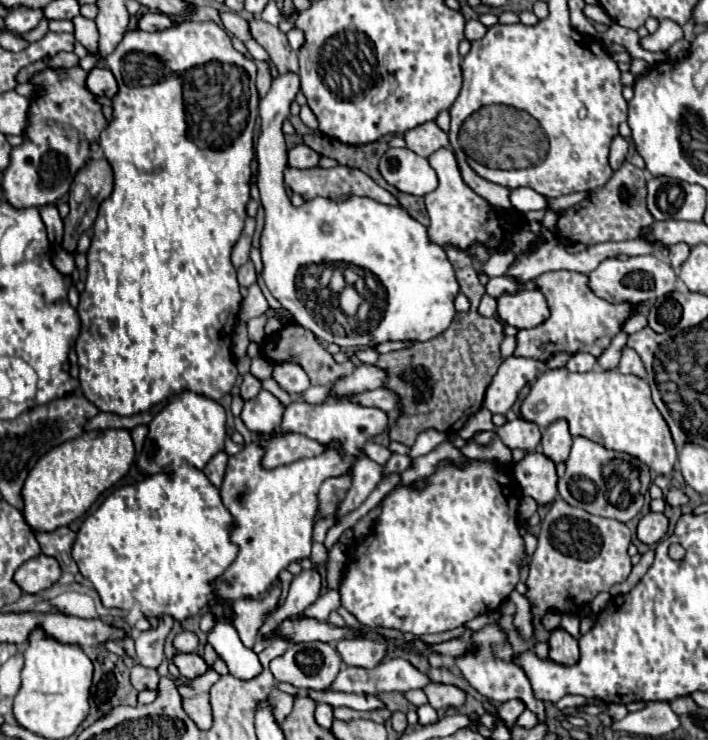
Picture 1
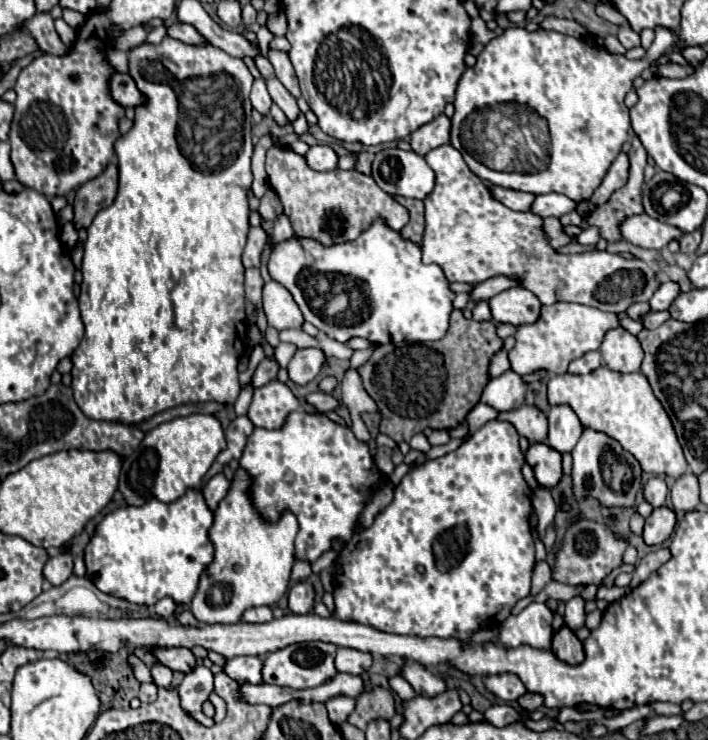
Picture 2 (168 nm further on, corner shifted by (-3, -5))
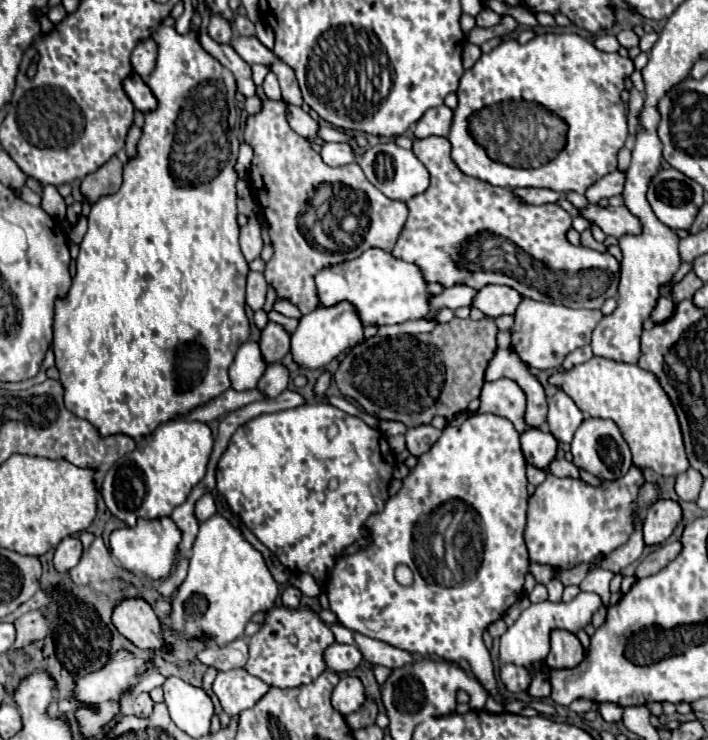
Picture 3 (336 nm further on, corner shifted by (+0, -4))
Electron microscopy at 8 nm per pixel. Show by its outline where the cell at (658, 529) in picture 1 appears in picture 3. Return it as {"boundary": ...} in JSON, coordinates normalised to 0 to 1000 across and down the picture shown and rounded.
{"boundary":[[[927,676],[910,697],[910,732],[915,738],[935,735],[963,703],[963,686],[952,676]]]}

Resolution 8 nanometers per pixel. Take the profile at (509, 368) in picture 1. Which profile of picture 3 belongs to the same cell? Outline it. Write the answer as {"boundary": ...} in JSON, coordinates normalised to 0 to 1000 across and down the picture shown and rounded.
{"boundary":[[[720,511],[684,516],[684,524],[678,532],[678,551],[675,551],[674,558],[688,557],[701,559],[701,562],[716,564],[734,586],[746,578],[740,573],[743,532]]]}

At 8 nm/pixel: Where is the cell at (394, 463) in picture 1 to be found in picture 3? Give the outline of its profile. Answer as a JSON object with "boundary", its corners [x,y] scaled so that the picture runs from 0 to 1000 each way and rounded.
{"boundary":[[[607,573],[576,578],[576,584],[573,584],[573,603],[576,603],[579,614],[593,616],[593,614],[599,614],[599,611],[605,611],[610,605],[610,600],[621,592],[621,586],[624,584],[616,581],[613,576],[607,576]]]}

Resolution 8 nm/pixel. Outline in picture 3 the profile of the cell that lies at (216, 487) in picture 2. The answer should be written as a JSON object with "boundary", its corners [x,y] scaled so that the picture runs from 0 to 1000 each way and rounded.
{"boundary":[[[288,668],[288,670],[277,678],[277,684],[274,684],[274,697],[277,697],[277,703],[285,708],[288,703],[294,703],[294,700],[302,697],[302,695],[305,695],[305,678],[302,678],[299,668]]]}

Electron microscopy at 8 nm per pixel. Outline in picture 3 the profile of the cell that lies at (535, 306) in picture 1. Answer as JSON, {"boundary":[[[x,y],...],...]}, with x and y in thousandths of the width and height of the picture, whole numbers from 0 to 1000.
{"boundary":[[[689,384],[672,395],[667,414],[681,419],[692,430],[703,430],[709,424],[726,424],[734,405],[737,405],[737,400],[729,397],[729,392],[723,392],[723,389]]]}

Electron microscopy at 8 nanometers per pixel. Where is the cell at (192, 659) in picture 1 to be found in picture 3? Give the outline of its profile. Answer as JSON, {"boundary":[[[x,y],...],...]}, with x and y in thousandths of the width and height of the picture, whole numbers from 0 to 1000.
{"boundary":[[[201,808],[169,811],[158,824],[158,843],[198,878],[226,878],[232,873],[226,838]]]}

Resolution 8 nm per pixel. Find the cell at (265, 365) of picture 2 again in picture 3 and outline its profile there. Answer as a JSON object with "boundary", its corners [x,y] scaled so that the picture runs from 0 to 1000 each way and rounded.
{"boundary":[[[379,435],[376,443],[370,446],[367,473],[379,492],[395,489],[410,476],[410,451],[401,446],[401,441],[390,435]]]}

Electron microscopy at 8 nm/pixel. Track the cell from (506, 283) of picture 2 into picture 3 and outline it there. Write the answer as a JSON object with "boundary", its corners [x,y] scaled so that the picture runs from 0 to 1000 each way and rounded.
{"boundary":[[[638,386],[627,389],[621,397],[607,397],[607,416],[621,419],[621,416],[636,416],[644,419],[650,414],[664,414],[672,392],[661,386]]]}

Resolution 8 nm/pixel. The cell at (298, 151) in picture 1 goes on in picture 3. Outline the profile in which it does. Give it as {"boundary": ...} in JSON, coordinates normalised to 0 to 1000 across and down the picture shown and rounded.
{"boundary":[[[460,192],[452,203],[452,211],[463,224],[486,224],[503,216],[500,200],[494,195],[475,195],[475,192]]]}

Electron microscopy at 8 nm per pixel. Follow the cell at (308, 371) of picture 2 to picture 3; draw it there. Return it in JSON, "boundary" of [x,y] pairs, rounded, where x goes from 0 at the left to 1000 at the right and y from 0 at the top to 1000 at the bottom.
{"boundary":[[[477,408],[472,414],[452,414],[444,422],[424,430],[418,449],[412,451],[412,478],[424,495],[432,497],[458,497],[480,476],[503,468],[514,459],[514,441],[494,408]]]}

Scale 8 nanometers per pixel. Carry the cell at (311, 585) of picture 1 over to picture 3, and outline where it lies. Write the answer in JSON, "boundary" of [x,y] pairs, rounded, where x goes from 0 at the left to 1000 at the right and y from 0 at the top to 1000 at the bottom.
{"boundary":[[[404,792],[395,808],[398,808],[398,816],[404,822],[421,822],[424,819],[424,808],[427,808],[427,800],[418,792]]]}

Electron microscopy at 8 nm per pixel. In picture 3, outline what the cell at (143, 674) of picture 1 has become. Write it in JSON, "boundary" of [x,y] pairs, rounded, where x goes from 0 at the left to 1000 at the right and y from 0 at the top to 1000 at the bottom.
{"boundary":[[[203,935],[203,938],[192,941],[192,946],[189,946],[189,965],[195,970],[209,970],[215,965],[215,957],[218,957],[218,949],[215,949],[212,938]]]}

